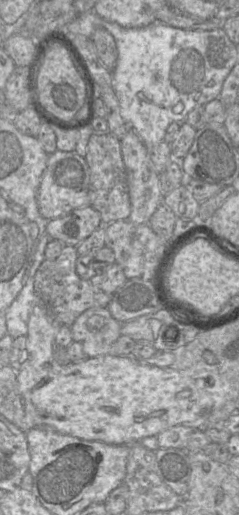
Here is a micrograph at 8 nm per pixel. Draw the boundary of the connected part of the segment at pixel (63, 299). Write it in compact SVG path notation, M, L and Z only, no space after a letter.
M66 245L54 260L45 259L38 268L34 278L34 290L37 300L44 304L61 325L71 326L86 310L105 308L112 295L97 290L89 280L82 279L76 272L77 246Z

